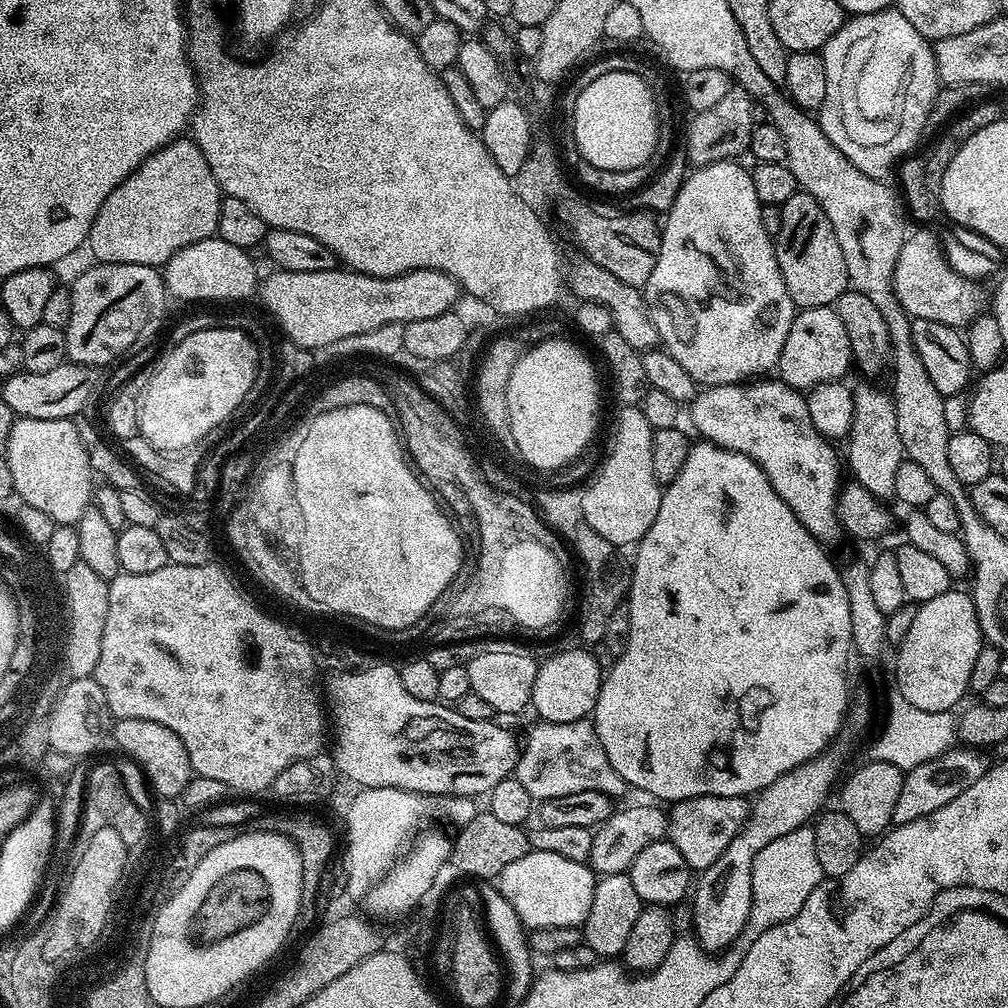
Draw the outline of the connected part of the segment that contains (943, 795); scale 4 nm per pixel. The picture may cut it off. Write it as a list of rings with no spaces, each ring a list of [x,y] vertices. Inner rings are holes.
[[[953,746],[938,758],[930,758],[930,762],[922,762],[918,766],[907,769],[902,782],[902,790],[898,794],[898,802],[894,805],[893,825],[914,822],[914,818],[930,814],[946,802],[954,802],[962,790],[970,790],[982,774],[989,770],[989,761],[984,761],[979,751],[967,746]]]

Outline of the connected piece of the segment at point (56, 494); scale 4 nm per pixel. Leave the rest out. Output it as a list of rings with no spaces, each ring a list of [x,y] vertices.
[[[42,418],[13,419],[8,435],[6,459],[14,478],[15,495],[23,503],[50,514],[57,526],[75,526],[94,500],[94,484],[88,479],[94,476],[88,464],[87,451],[79,430],[71,419],[43,420]]]

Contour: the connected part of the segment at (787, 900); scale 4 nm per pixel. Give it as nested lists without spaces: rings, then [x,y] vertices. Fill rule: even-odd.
[[[805,826],[790,834],[782,834],[782,838],[774,838],[770,846],[762,846],[758,850],[758,858],[754,858],[752,871],[752,905],[748,915],[748,927],[742,936],[751,942],[779,924],[785,924],[802,906],[806,906],[806,898],[814,894],[816,887],[825,879],[822,866],[818,866],[818,854],[814,850],[814,831]]]

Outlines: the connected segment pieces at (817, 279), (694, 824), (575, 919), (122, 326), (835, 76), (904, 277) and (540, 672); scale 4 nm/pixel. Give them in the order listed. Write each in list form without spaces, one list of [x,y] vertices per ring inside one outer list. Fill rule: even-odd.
[[[799,190],[780,205],[780,213],[782,230],[778,230],[774,238],[776,261],[793,305],[797,309],[835,305],[836,299],[849,291],[850,285],[846,258],[842,258],[842,246],[838,246],[830,218],[826,218],[822,206],[818,206],[810,194]]]
[[[695,796],[677,800],[667,809],[668,831],[666,838],[686,858],[693,870],[708,868],[734,842],[748,817],[750,804],[742,796]]]
[[[529,850],[518,862],[510,862],[498,877],[498,887],[510,905],[514,906],[525,929],[542,926],[574,926],[580,928],[586,914],[590,914],[590,902],[594,898],[597,873],[587,864],[570,862],[559,854]]]
[[[102,264],[88,268],[70,284],[70,322],[67,359],[73,364],[108,364],[136,344],[136,339],[164,312],[163,275],[150,266]]]
[[[895,7],[845,19],[843,26],[822,49],[826,66],[826,102],[818,109],[820,129],[862,174],[884,180],[887,172],[917,147],[938,91],[936,53],[933,45]]]
[[[935,231],[916,232],[913,236],[911,233],[905,239],[898,254],[892,285],[896,287],[896,296],[902,306],[913,318],[942,322],[960,330],[971,325],[982,312],[980,307],[984,304],[984,296],[980,293],[981,285],[975,279],[968,279],[951,268]]]
[[[583,647],[568,648],[565,652],[556,652],[548,661],[541,663],[536,670],[534,678],[534,690],[532,691],[531,707],[536,708],[539,719],[545,724],[557,724],[558,722],[574,722],[591,717],[592,710],[596,706],[596,699],[600,693],[602,679],[602,667]]]

